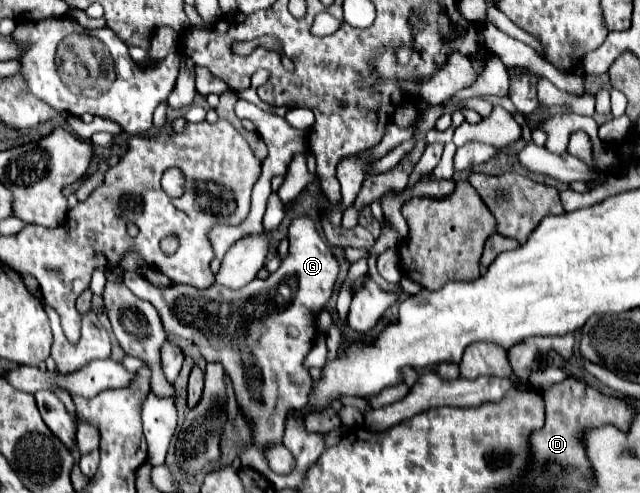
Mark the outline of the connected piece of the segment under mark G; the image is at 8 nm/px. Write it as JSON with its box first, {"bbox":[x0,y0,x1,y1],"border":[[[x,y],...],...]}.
{"bbox":[123,216,339,450],"border":[[[303,216],[289,226],[289,254],[283,258],[279,270],[273,272],[267,280],[255,278],[239,290],[219,284],[205,290],[189,284],[171,284],[167,288],[159,288],[151,286],[151,282],[147,282],[147,278],[137,272],[125,272],[123,282],[135,296],[155,306],[167,336],[191,340],[207,362],[221,362],[225,366],[235,388],[237,406],[243,410],[245,416],[253,420],[255,440],[261,450],[265,450],[269,442],[281,442],[285,432],[287,410],[291,406],[307,406],[307,394],[311,392],[311,376],[309,370],[303,366],[303,360],[315,344],[315,320],[325,302],[331,298],[337,272],[339,264],[331,254],[329,244],[315,230],[313,220]]]}

